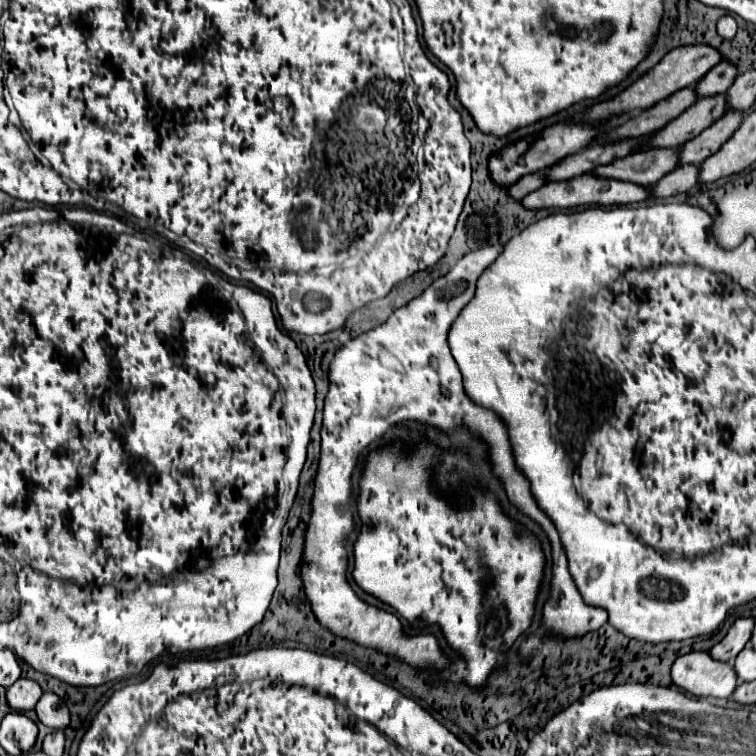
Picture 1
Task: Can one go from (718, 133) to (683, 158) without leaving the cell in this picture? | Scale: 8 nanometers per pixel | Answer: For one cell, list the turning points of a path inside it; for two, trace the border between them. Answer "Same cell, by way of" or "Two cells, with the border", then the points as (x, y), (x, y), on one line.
Same cell, by way of (693, 151)

